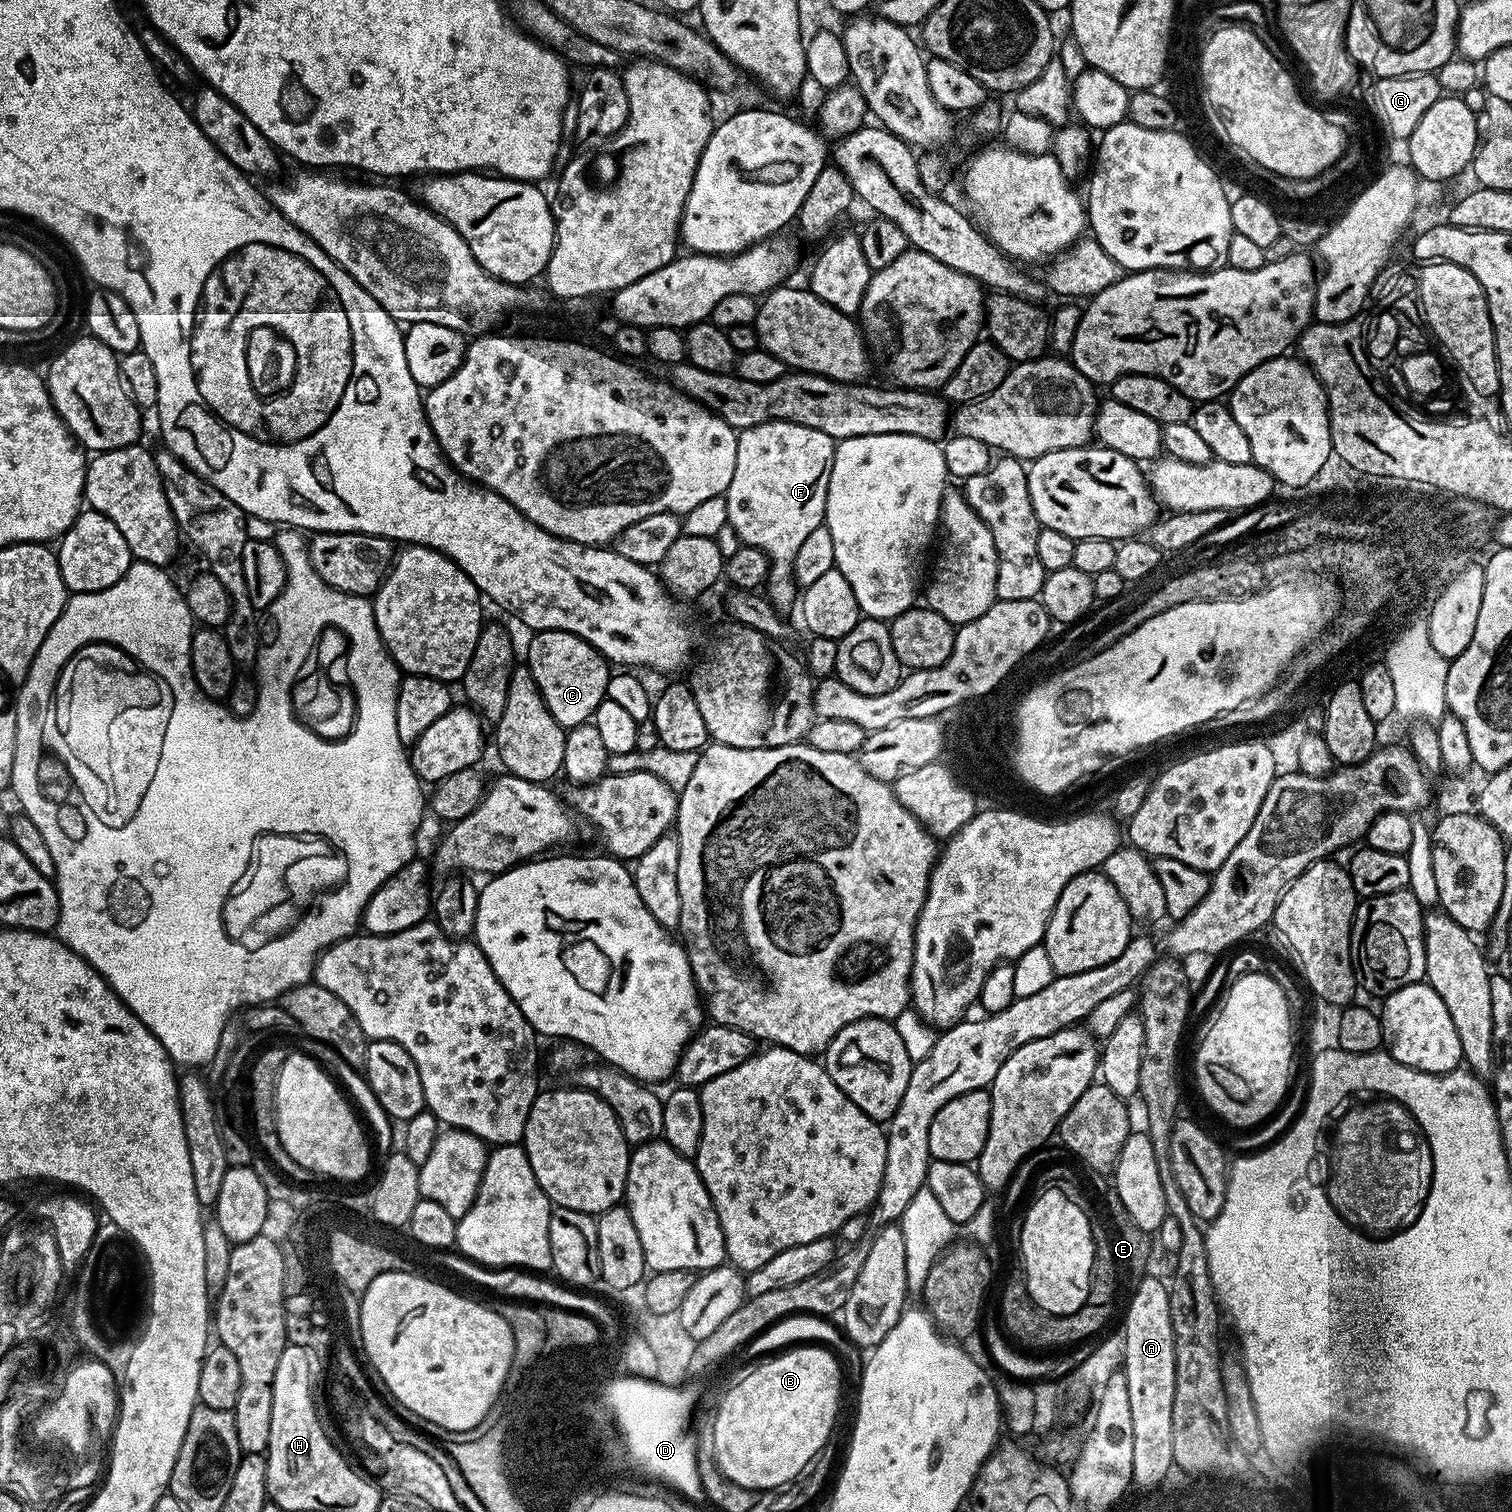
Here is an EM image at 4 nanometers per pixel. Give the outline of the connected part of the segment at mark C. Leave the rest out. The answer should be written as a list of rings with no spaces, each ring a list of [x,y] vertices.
[[[537,632],[531,638],[526,666],[534,674],[555,722],[565,730],[589,723],[608,695],[609,661],[594,646],[569,632]]]

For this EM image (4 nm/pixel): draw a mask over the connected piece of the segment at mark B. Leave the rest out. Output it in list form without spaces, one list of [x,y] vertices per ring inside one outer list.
[[[793,1346],[756,1365],[721,1398],[712,1420],[710,1451],[730,1482],[753,1490],[783,1488],[813,1463],[811,1460],[832,1436],[840,1412],[841,1361],[824,1346]]]

